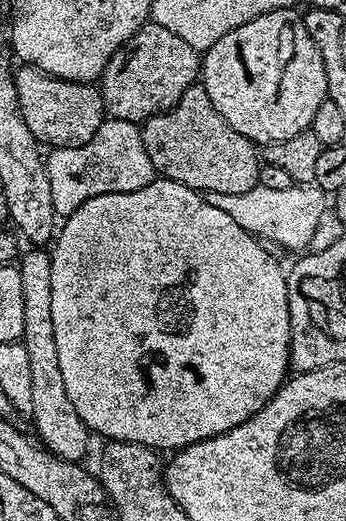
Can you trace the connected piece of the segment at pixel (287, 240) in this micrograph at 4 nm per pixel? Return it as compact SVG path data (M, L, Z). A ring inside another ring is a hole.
M295 184L288 188L264 188L253 186L248 192L212 192L205 191L208 204L221 208L244 232L254 235L261 241L275 241L286 252L302 252L309 247L316 224L320 216L328 209L328 198L323 191L313 184Z

